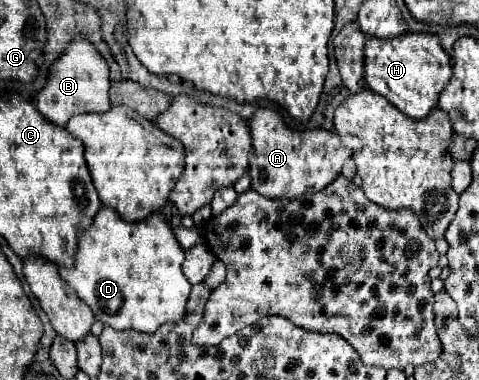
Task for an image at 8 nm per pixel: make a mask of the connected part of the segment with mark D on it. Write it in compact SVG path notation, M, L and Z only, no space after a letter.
M100 207L98 215L94 217L94 223L90 223L90 227L86 227L86 231L78 235L74 267L58 267L58 271L62 279L76 289L78 297L92 307L94 317L100 319L104 325L116 331L134 329L154 333L162 323L180 321L186 313L186 301L192 285L182 273L182 261L184 251L160 213L148 215L138 223L126 223L116 211L110 211L110 207Z

